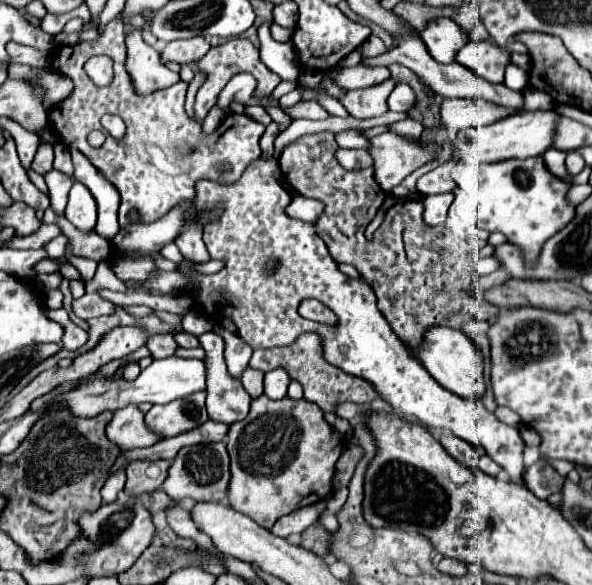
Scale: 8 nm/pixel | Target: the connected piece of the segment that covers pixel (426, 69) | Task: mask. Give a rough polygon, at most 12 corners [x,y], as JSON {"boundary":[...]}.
{"boundary":[[417,36],[369,66],[399,62],[443,98],[485,98],[523,108],[523,94],[469,68],[431,58]]}

